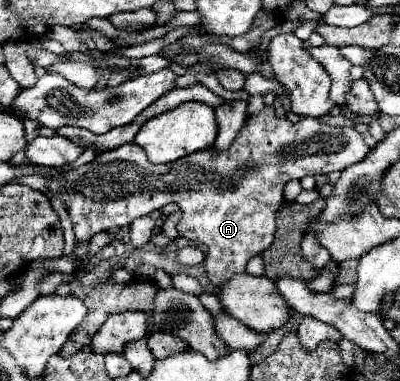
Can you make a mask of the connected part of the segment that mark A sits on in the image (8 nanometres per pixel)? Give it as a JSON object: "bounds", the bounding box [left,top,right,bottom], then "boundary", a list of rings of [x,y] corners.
{"bounds":[33,107,369,287],"boundary":[[[263,107],[263,111],[247,119],[235,143],[229,147],[229,151],[221,155],[215,151],[211,153],[211,149],[205,149],[191,153],[189,157],[177,159],[169,165],[153,165],[141,147],[137,147],[135,143],[127,143],[97,155],[95,161],[85,163],[77,169],[51,171],[47,167],[37,167],[33,175],[45,177],[49,191],[55,197],[61,197],[61,203],[67,209],[69,219],[73,223],[77,243],[83,243],[101,231],[121,229],[129,225],[133,219],[149,215],[151,211],[175,201],[184,215],[177,225],[179,235],[189,241],[199,241],[207,245],[205,271],[209,281],[215,287],[221,287],[229,279],[233,279],[233,275],[243,273],[247,261],[263,253],[273,243],[275,213],[277,207],[283,203],[283,187],[287,181],[303,179],[305,175],[343,171],[347,165],[365,159],[367,153],[369,147],[365,145],[363,135],[353,127],[335,127],[323,121],[317,121],[317,125],[313,125],[313,121],[291,123],[289,119],[279,119],[273,107]]]}

